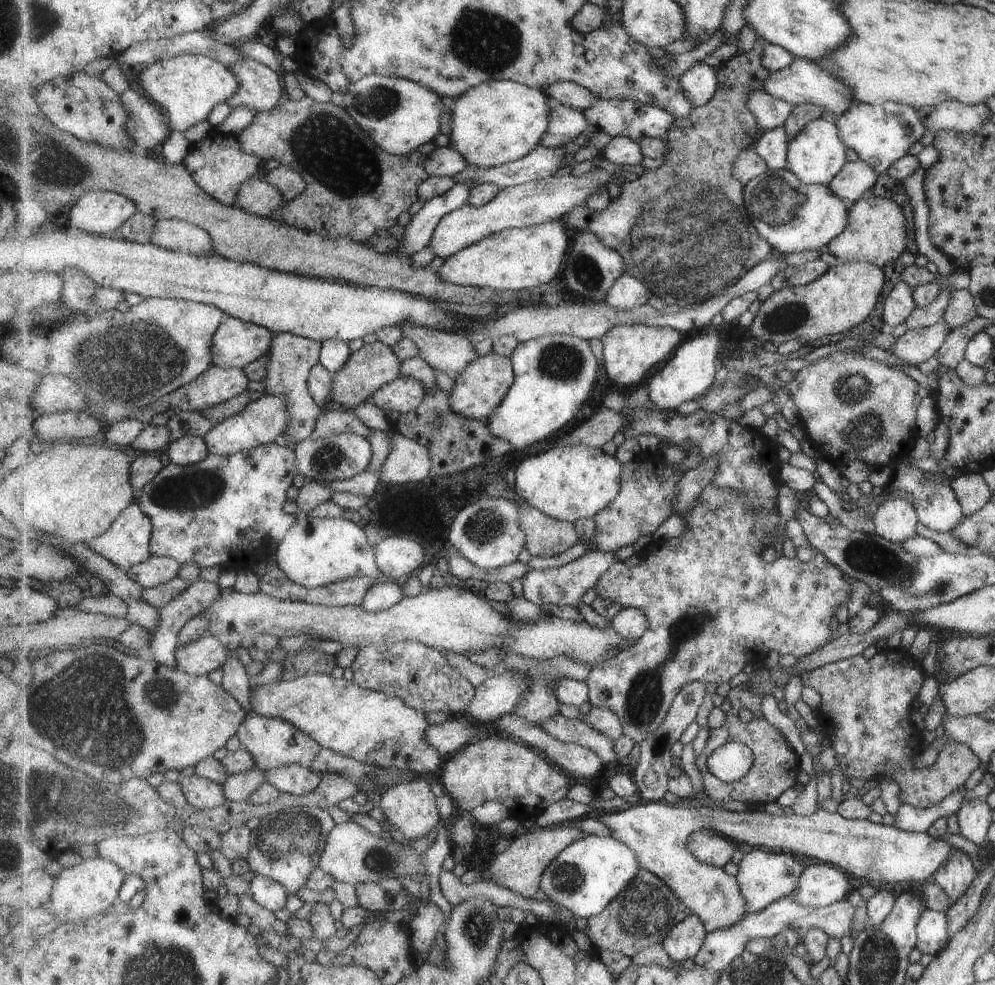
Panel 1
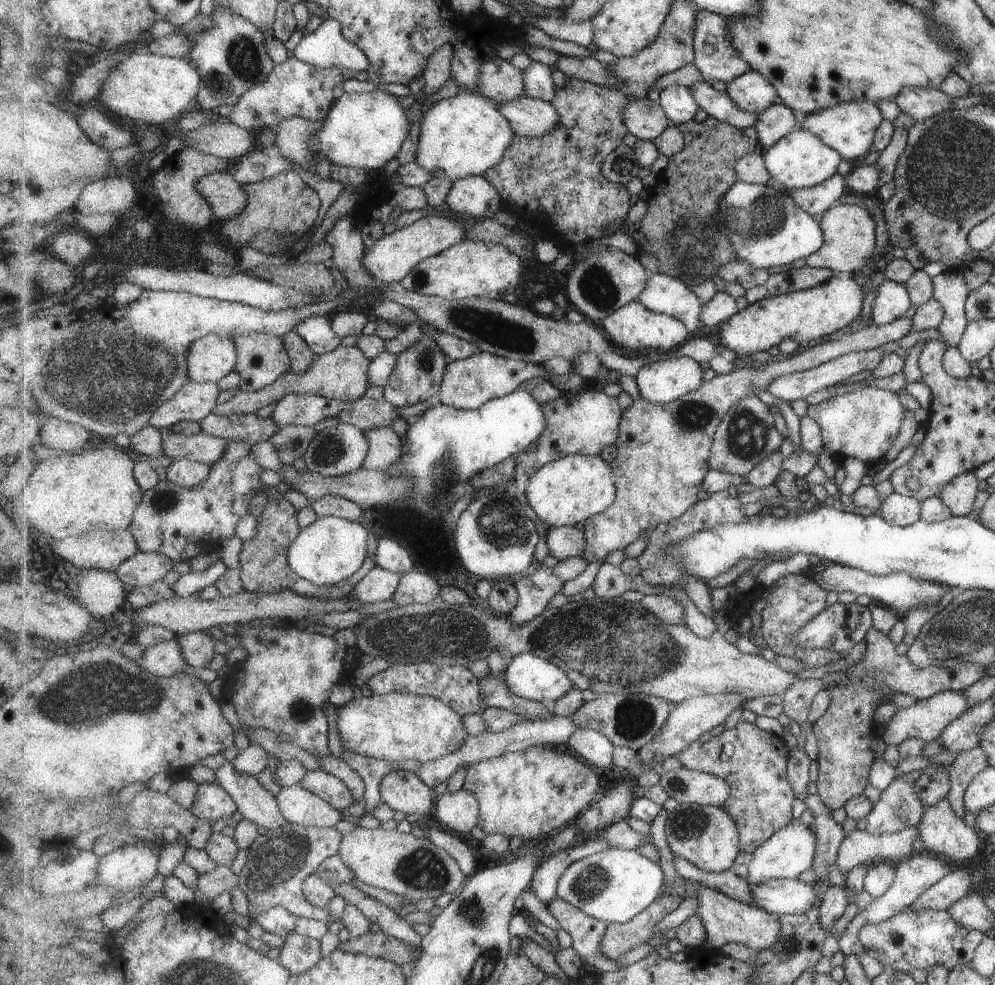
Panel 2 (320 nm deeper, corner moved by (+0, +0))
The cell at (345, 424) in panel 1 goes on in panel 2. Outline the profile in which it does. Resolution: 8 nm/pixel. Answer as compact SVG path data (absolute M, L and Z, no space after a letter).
M285 425L270 438L270 441L276 446L279 458L284 464L292 465L308 451L310 442L316 434L311 427Z

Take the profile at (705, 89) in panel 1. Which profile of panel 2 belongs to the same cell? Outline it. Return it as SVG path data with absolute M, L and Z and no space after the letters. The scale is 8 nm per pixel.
M673 85L659 92L660 105L675 125L693 121L699 112L699 103L694 99L692 90L685 85Z

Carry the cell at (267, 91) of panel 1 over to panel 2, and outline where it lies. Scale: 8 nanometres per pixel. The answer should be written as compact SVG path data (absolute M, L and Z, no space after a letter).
M217 5L210 18L213 21L210 29L189 35L194 45L187 61L199 71L202 78L196 96L198 107L216 112L217 107L223 104L236 105L245 93L263 84L270 77L276 64L266 43L275 36L272 28L259 30L258 26L232 8Z

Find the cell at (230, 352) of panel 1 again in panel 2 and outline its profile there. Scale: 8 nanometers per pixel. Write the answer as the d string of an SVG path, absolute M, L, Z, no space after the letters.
M208 334L196 340L188 354L191 381L218 383L236 369L238 350L233 337Z

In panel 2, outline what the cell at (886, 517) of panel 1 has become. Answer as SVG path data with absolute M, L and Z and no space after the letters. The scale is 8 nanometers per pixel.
M892 492L880 504L880 517L892 525L907 526L920 518L920 501Z

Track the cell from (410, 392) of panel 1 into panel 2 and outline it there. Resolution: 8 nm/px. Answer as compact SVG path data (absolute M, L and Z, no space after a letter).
M423 334L414 345L398 354L397 364L391 372L389 382L384 386L383 393L386 401L397 408L413 406L423 400L436 402L449 363L442 346L439 346L433 337Z

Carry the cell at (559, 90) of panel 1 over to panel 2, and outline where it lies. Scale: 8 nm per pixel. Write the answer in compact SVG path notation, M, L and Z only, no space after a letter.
M491 59L481 67L477 93L502 104L525 94L523 69L517 69L507 59Z

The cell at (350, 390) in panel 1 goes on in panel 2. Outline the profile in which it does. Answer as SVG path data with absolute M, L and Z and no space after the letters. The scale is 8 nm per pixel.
M339 345L333 352L316 356L315 362L309 370L297 374L295 371L287 371L270 385L258 391L244 391L240 389L228 401L220 403L215 407L214 413L222 417L232 414L255 414L259 408L278 403L286 394L295 393L298 395L321 395L330 399L339 399L344 404L355 402L361 398L371 386L368 377L368 370L371 366L371 359L367 358L363 349L357 346Z

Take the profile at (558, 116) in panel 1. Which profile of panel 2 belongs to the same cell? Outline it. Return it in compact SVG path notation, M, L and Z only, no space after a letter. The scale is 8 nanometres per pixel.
M521 95L513 100L504 102L498 109L499 112L505 115L505 118L510 120L517 136L521 137L542 137L545 133L554 129L560 121L559 111L553 106L553 103L526 95Z

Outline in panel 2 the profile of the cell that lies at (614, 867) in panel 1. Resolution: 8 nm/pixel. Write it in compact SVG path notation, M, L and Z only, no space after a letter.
M609 847L603 852L575 861L565 871L556 887L559 897L569 901L583 912L610 923L624 923L629 922L650 904L653 904L653 901L663 892L665 879L666 874L660 863L656 863L642 855L637 849L630 851L623 848Z

